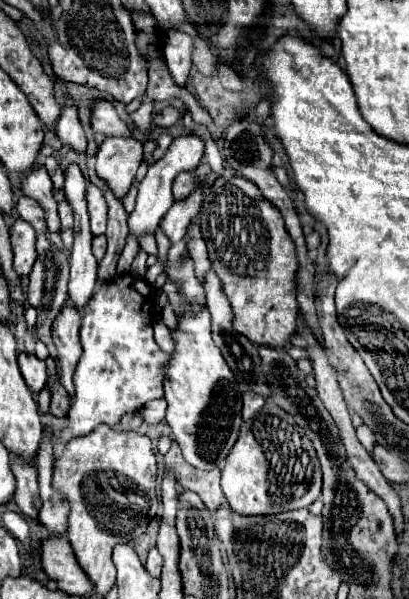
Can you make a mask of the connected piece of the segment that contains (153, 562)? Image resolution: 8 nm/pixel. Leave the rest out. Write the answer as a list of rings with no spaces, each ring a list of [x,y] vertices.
[[[151,548],[151,550],[149,550],[149,556],[147,556],[147,562],[145,562],[147,572],[149,572],[151,576],[159,578],[159,574],[161,574],[161,566],[163,566],[163,558],[161,558],[161,554],[157,552],[157,548]]]

